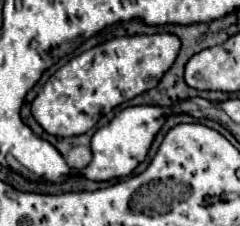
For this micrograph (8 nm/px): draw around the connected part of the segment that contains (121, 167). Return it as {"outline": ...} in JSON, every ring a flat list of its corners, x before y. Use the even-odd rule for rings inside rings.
{"outline":[[132,106,120,110,110,124,100,128,91,138,92,162,83,170,83,176,96,182,108,182,114,178,124,178,136,170,140,162,146,160,150,144,162,124,166,122,168,110,160,106]]}

